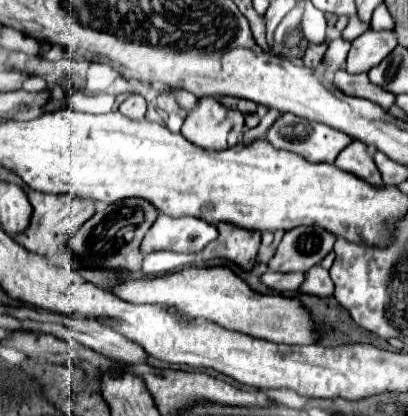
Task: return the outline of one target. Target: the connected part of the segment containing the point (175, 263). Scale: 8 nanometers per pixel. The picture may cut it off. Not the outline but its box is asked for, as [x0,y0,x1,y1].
[142,254,192,276]

